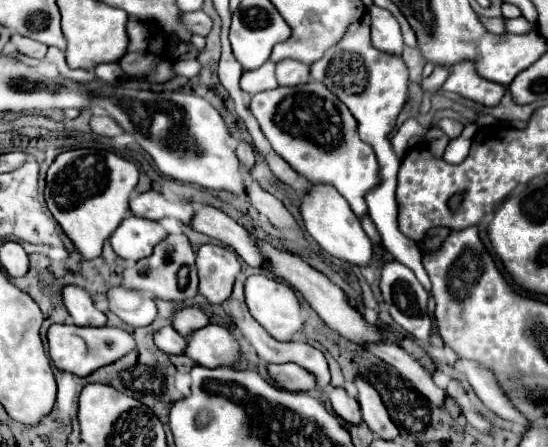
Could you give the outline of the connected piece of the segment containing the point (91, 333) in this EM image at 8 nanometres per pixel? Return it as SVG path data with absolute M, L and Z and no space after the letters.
M52 325L48 329L50 359L60 371L68 371L80 377L110 365L136 349L134 335L120 327L78 327L78 325Z

